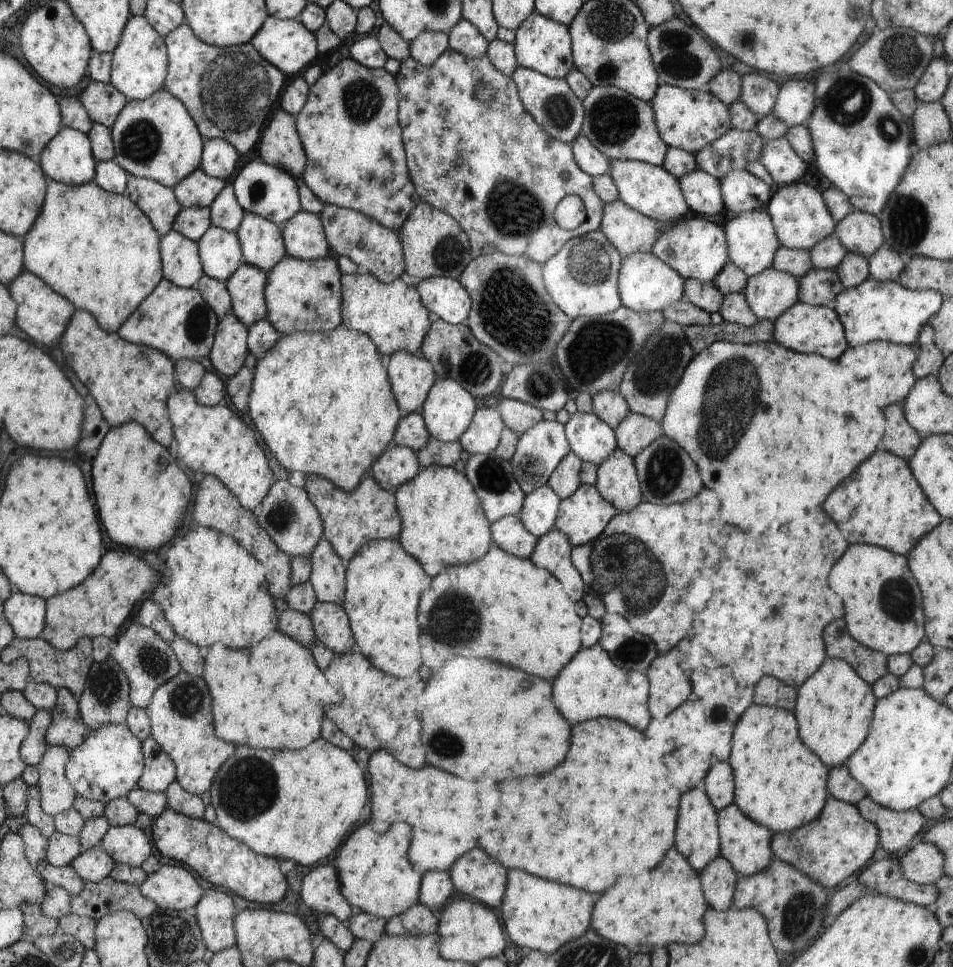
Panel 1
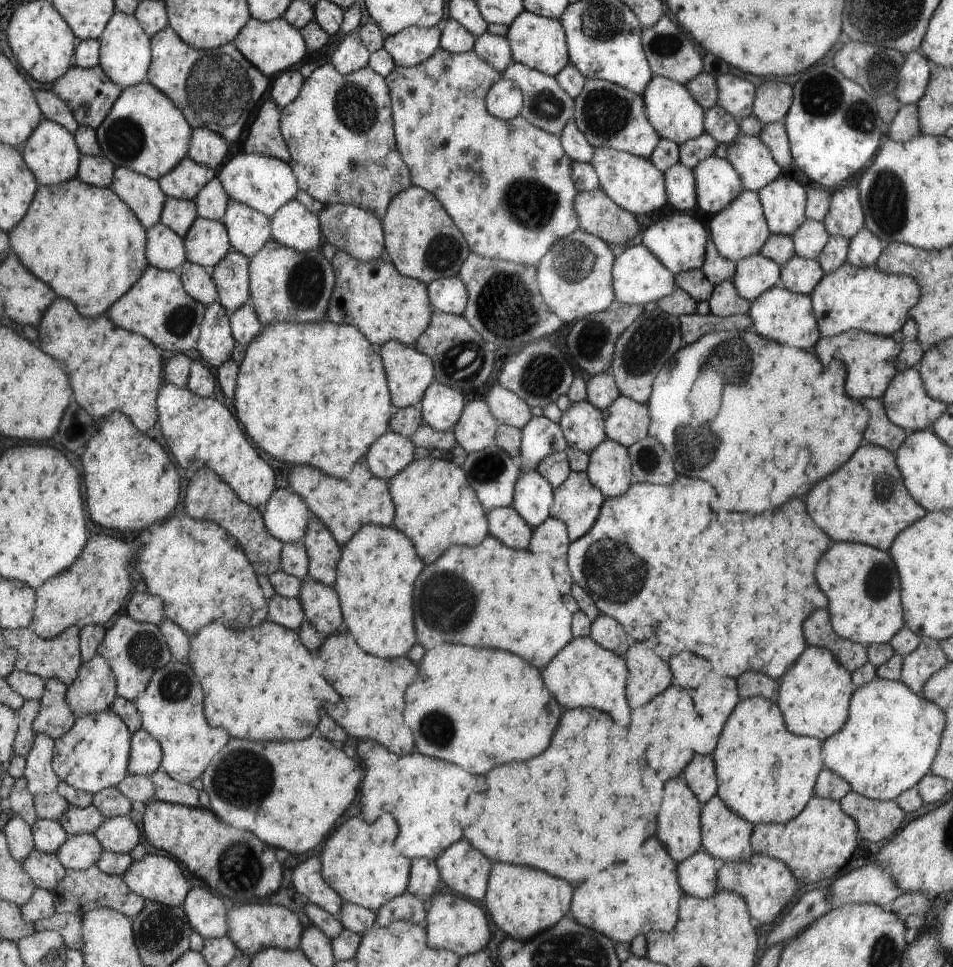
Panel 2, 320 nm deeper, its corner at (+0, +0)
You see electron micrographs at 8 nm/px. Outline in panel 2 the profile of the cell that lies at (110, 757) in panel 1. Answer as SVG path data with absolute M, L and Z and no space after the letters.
M111 709L77 717L68 733L53 739L55 751L52 768L60 782L69 783L76 790L94 794L115 787L128 774L126 766L129 766L131 753L130 737L130 729Z

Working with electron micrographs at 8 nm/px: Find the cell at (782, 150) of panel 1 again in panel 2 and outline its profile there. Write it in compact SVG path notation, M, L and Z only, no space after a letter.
M742 132L727 145L726 159L739 174L743 188L749 191L758 192L782 172L770 149L758 137Z

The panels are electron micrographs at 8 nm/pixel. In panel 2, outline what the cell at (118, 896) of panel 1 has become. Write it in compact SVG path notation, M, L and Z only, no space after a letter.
M96 863L81 871L67 869L64 878L56 883L53 893L56 898L56 912L74 913L79 917L89 910L106 907L132 919L148 904L142 895L134 894L134 891L129 889L125 879L121 876L107 875Z

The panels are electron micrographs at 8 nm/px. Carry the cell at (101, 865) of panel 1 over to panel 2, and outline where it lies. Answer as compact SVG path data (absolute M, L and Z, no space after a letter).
M94 833L69 835L68 840L59 846L55 853L65 869L81 871L89 869L101 856L101 842Z

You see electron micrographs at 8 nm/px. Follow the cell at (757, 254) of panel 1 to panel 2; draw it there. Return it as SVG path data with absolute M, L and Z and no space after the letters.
M744 189L737 194L722 210L711 216L707 232L718 252L735 263L758 253L771 235L758 193Z

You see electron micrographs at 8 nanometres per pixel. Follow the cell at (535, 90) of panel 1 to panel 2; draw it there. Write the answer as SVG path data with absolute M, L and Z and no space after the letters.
M514 62L502 73L502 78L515 82L524 94L524 103L520 115L533 123L535 127L540 127L550 134L560 136L562 129L574 116L576 100L566 94L565 89L557 79L553 75L544 74L542 71L524 66L522 63Z

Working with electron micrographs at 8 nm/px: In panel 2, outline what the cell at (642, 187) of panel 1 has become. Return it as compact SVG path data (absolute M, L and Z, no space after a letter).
M601 148L593 154L590 164L597 171L600 188L624 210L632 214L650 214L667 203L665 174L649 158L640 158L626 151Z

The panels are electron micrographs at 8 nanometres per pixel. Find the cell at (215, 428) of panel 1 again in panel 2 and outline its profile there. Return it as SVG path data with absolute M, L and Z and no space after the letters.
M166 383L162 387L161 393L158 394L158 422L161 423L162 440L170 450L170 454L177 458L178 464L184 470L197 471L204 467L210 467L226 484L232 488L236 496L249 504L251 507L261 507L276 492L276 474L274 470L258 456L256 448L250 444L246 438L247 434L242 432L240 424L236 418L230 414L226 406L222 406L214 397L202 397L188 390L188 387L177 387L175 384Z

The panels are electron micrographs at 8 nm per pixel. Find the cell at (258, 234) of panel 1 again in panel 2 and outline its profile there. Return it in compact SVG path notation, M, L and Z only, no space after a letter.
M230 201L220 220L227 228L232 250L251 257L272 239L270 216L244 203Z

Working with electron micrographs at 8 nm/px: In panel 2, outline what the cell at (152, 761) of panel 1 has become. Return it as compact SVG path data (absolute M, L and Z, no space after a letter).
M140 727L133 734L132 753L129 754L129 771L131 775L148 775L160 769L162 751L160 743Z

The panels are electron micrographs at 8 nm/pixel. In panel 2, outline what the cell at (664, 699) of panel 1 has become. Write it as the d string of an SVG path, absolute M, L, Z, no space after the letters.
M656 634L644 642L634 641L622 655L629 667L626 692L630 698L630 706L634 708L664 693L672 682L672 672L668 664L660 660L654 650L656 642Z

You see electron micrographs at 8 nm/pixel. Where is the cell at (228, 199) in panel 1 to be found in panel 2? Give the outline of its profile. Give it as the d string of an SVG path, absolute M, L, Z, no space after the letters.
M214 177L208 185L201 189L193 200L197 205L198 217L220 221L230 203L230 198L222 186L222 182Z

